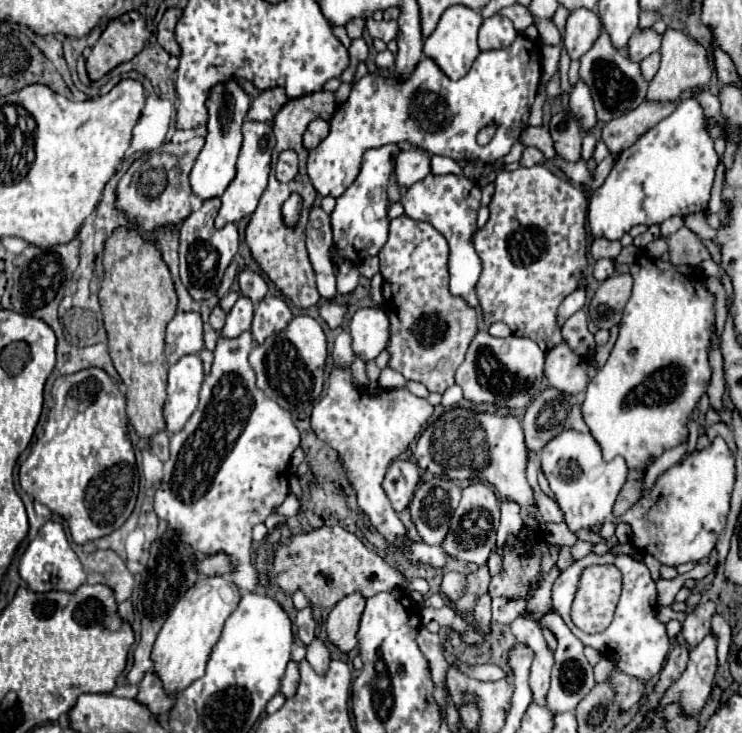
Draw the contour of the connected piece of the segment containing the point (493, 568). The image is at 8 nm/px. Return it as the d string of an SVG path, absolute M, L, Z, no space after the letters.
M494 544L487 560L487 565L489 567L489 573L491 576L497 575L501 572L502 569L502 561L501 557L497 553L497 547Z

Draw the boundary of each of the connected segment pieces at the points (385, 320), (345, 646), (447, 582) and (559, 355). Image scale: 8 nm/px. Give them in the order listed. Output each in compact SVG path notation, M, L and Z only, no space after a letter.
M375 307L359 309L359 311L353 315L351 323L349 323L349 333L351 333L351 337L353 337L353 343L351 343L353 353L355 353L359 359L363 359L365 363L367 363L367 361L373 361L373 359L387 347L387 343L389 343L389 317L385 315L383 309L375 309Z
M355 591L343 597L327 617L327 635L345 653L349 653L357 645L357 631L365 609L365 601L367 599L359 591Z
M449 571L449 573L445 573L445 577L443 577L441 591L443 591L447 597L451 597L453 601L457 601L459 595L463 593L463 585L465 585L465 575L463 575L463 573L453 573L453 571Z
M559 343L547 353L545 377L551 387L579 395L587 387L587 359L575 355L565 343Z

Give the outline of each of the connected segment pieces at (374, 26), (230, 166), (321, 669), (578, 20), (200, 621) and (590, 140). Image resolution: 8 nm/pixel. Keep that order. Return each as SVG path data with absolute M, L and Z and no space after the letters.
M369 17L367 19L367 31L371 37L389 43L391 39L397 37L397 21L375 21L373 17Z
M229 81L229 83L219 83L211 89L209 99L207 99L207 109L209 109L209 121L207 121L207 137L205 145L195 161L195 167L191 171L191 191L197 199L207 201L213 197L221 197L229 183L237 175L237 155L241 149L241 125L251 107L249 95L239 87L239 83Z
M317 637L317 639L313 639L313 643L307 647L305 659L311 663L311 667L313 667L317 673L325 673L327 667L329 667L329 661L331 661L331 651L327 649L325 641L321 641L321 639Z
M589 9L573 11L567 19L565 35L563 35L563 43L569 57L581 59L581 55L585 55L585 51L589 51L589 47L599 37L599 29L601 29L601 21L593 11Z
M215 575L197 581L173 607L153 647L153 671L161 677L167 691L183 691L195 679L205 675L205 667L213 647L217 645L227 617L241 599L239 587L227 577Z
M587 131L587 133L583 135L583 153L581 153L581 157L583 157L585 161L593 157L593 149L595 149L595 143L597 143L595 135L593 135L591 131Z

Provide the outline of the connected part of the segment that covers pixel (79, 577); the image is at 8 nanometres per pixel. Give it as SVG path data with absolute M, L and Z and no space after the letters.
M47 521L39 529L37 537L27 545L23 557L19 559L19 575L29 585L29 589L37 591L37 593L45 593L45 591L53 591L53 589L73 593L73 591L77 591L79 585L85 583L85 573L79 563L79 557L69 547L61 523Z

